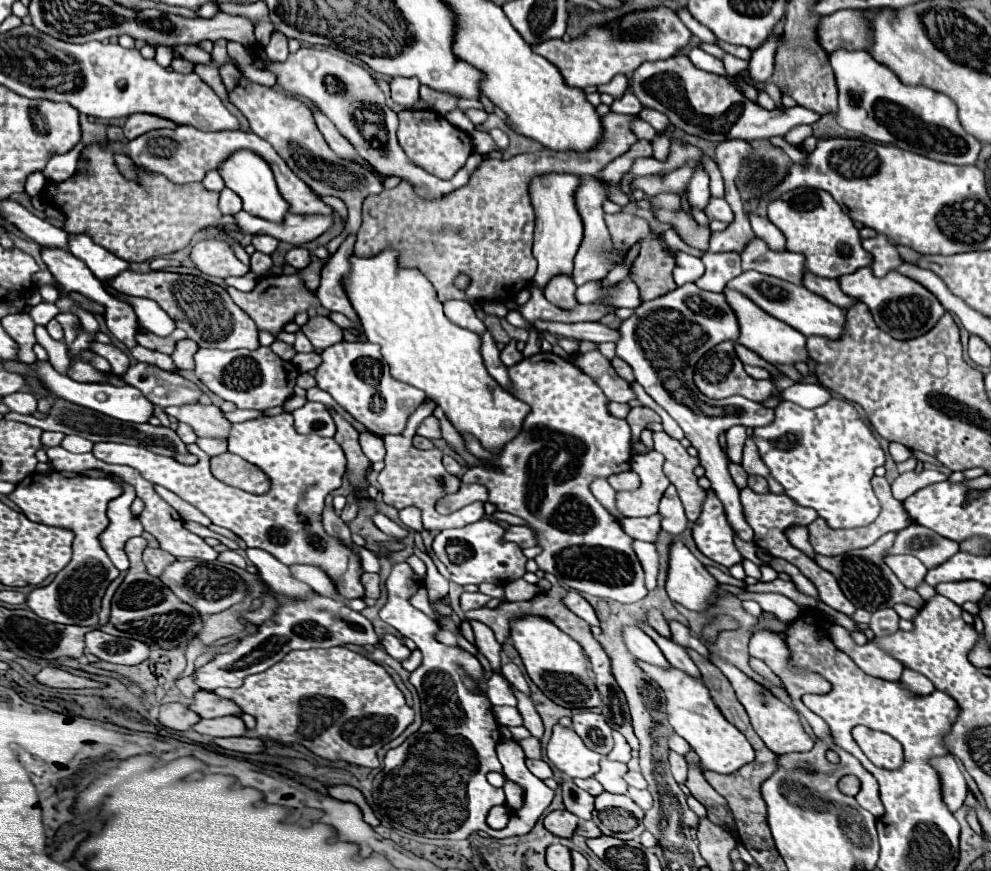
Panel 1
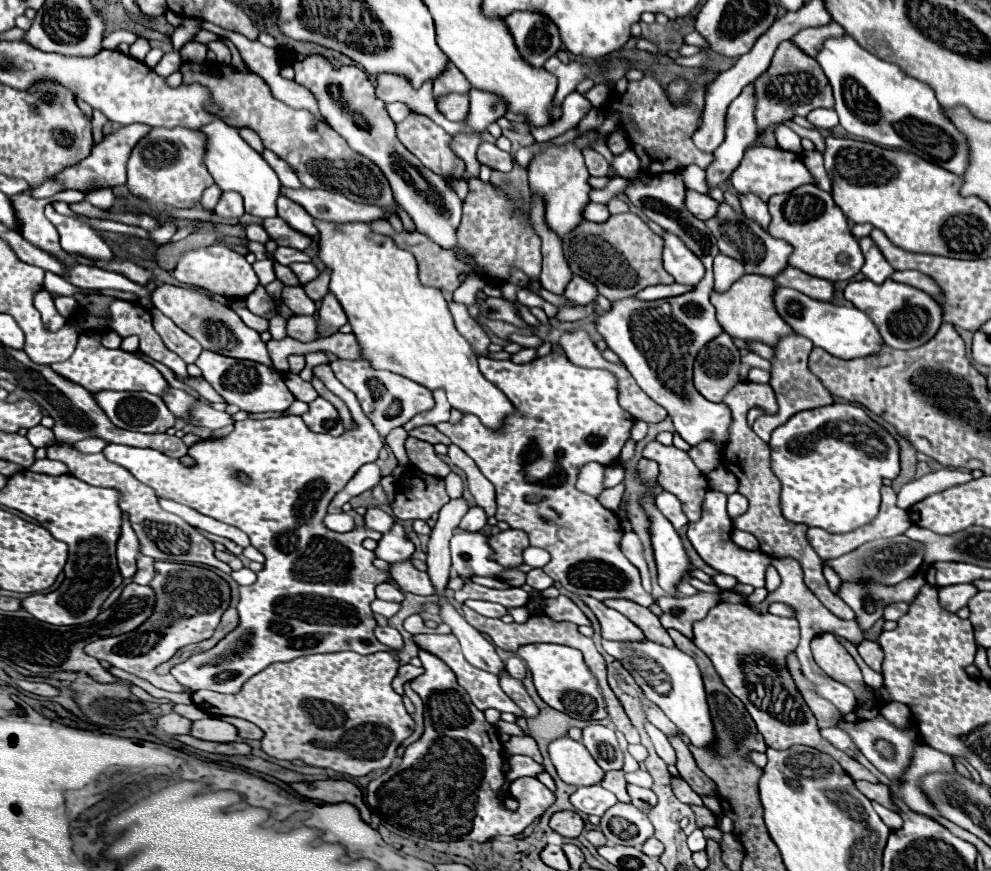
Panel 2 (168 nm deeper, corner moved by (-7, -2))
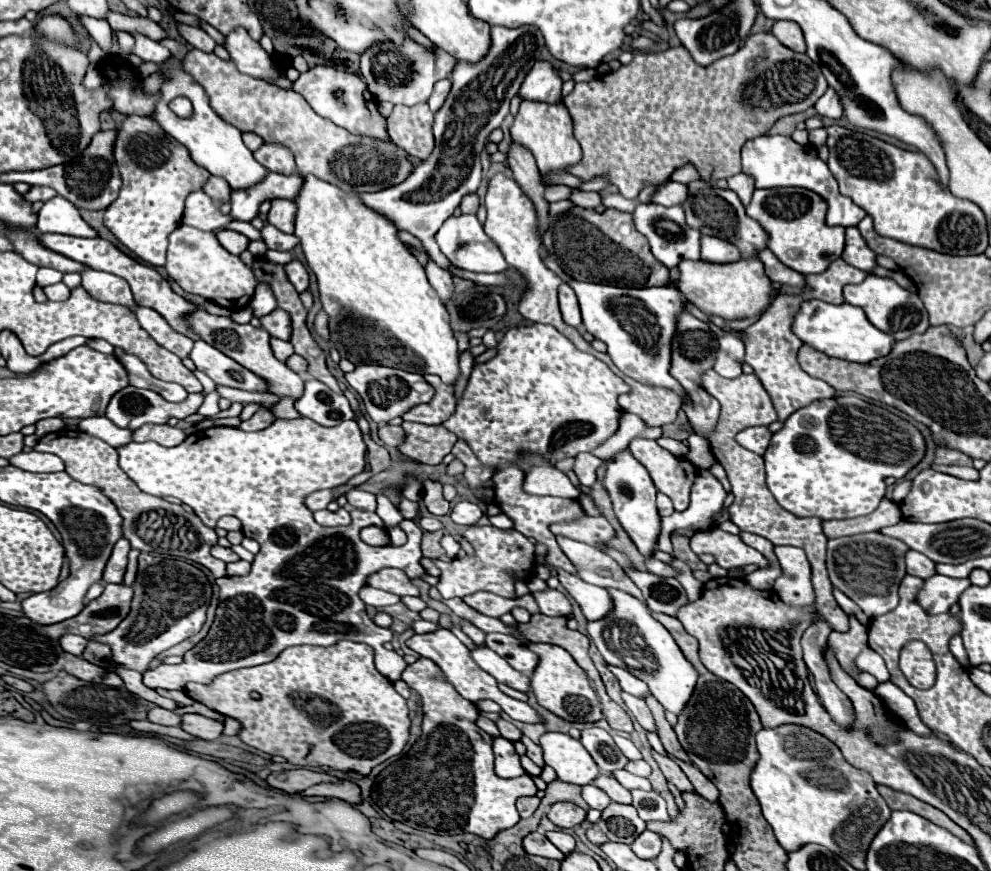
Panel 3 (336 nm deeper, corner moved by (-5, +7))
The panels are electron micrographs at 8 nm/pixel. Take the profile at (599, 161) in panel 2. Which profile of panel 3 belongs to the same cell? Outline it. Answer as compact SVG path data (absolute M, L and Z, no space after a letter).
M756 33L756 35L748 35L742 43L742 47L734 53L734 55L726 55L722 59L718 59L716 63L708 65L708 67L700 67L692 61L690 53L678 45L678 47L668 47L666 51L654 51L654 53L636 53L634 59L628 63L628 65L622 65L618 71L610 71L606 75L598 75L594 77L592 81L588 83L576 83L574 91L570 95L566 95L562 101L566 105L566 109L570 111L570 117L572 117L572 123L574 123L574 135L584 151L584 157L580 163L576 163L574 167L568 167L566 171L572 173L574 177L578 177L580 181L592 181L596 177L606 177L610 185L616 185L618 191L626 197L626 199L636 199L638 193L646 187L646 185L660 185L664 181L670 179L670 175L692 163L700 175L700 179L708 181L708 183L716 183L718 179L728 179L736 173L742 171L742 165L740 165L740 149L742 145L748 141L748 139L754 139L754 137L760 137L764 135L780 117L784 115L792 115L792 113L800 113L800 111L806 111L810 109L822 95L824 91L828 89L828 83L820 71L820 67L808 59L804 53L794 53L790 51L788 47L784 47L782 43L778 43L778 39L774 39L772 33Z

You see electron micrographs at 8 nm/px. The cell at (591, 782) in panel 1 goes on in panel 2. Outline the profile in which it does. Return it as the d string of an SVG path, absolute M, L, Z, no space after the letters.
M600 784L596 786L584 786L578 788L572 796L570 802L576 806L576 810L584 812L584 814L596 814L602 816L612 804L616 804L616 796L612 796L612 792L608 792L606 788L602 788Z

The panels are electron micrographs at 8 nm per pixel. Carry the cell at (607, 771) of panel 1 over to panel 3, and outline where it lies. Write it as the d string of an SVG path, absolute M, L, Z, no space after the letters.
M598 775L594 779L594 785L598 789L602 789L614 803L624 803L624 805L630 805L632 803L632 795L628 789L624 789L612 775L606 777L606 775Z

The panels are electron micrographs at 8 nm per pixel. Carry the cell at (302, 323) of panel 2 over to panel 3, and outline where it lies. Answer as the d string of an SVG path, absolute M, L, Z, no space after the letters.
M274 309L272 313L264 315L260 319L260 325L262 325L262 329L266 329L270 333L270 337L276 337L282 341L290 339L290 317L282 309Z

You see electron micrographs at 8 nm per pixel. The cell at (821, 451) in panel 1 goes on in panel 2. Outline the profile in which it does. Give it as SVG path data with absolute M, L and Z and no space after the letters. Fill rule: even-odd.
M834 402L828 406L798 412L786 424L772 432L770 446L772 472L782 482L784 518L806 526L818 526L832 534L852 532L876 518L880 510L880 486L884 478L892 480L900 472L896 440L882 426L878 426L860 406L848 402ZM844 438L870 438L870 454L866 454L856 442L846 442Z

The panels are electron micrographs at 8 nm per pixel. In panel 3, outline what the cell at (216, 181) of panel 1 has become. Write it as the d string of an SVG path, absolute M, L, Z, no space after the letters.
M194 191L186 199L186 209L182 217L184 225L190 225L200 231L218 231L230 221L231 215L222 215L220 207L204 191Z

